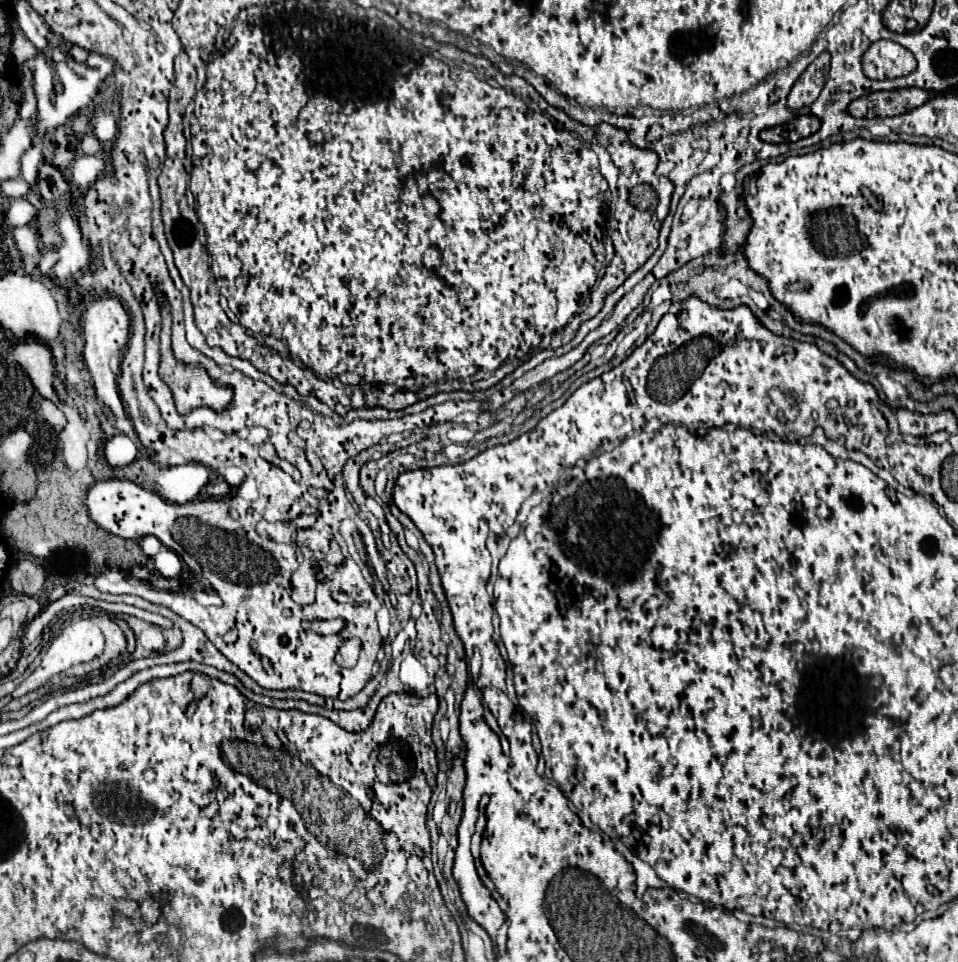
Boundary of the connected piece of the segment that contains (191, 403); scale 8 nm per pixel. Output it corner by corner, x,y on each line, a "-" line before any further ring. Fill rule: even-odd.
157,292
157,300
161,306
161,364
159,364
159,376
161,380
169,386
173,400
175,400
175,408
179,414
189,414
195,408
211,408
215,412
221,412
223,408
227,408
233,400
233,388
231,386
221,386
217,382
213,382
207,374
207,370
201,364
185,364
179,362
173,356
171,350
171,314
169,314
169,304
165,300
165,296
161,292

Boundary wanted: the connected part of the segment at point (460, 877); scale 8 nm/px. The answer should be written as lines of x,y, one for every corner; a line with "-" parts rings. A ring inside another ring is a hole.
455,852
453,876
459,884
459,890
461,890
463,902
467,904
469,916
477,924
481,924
494,941
499,926
505,922
505,914
499,910
497,902
491,898
491,892
483,886
481,878
477,876
473,856
461,856
461,852

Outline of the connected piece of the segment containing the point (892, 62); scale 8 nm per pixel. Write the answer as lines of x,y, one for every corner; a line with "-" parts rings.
879,40
863,54
863,72
871,80
907,76
917,68
915,56
897,42

